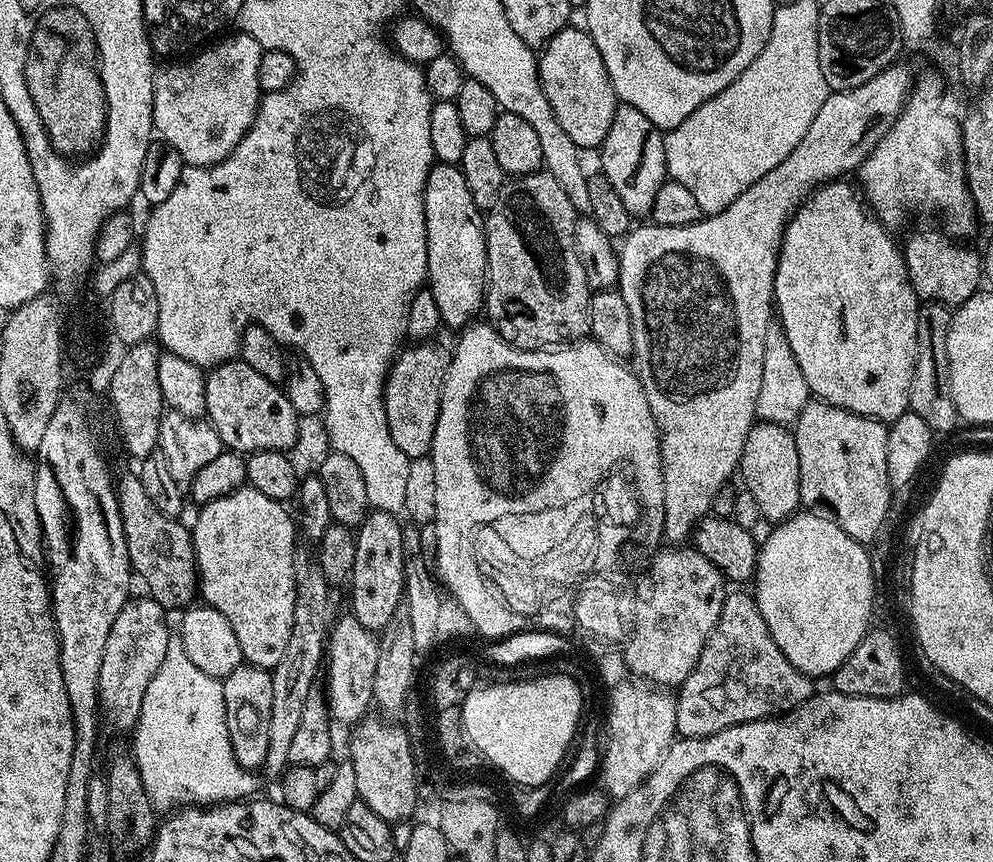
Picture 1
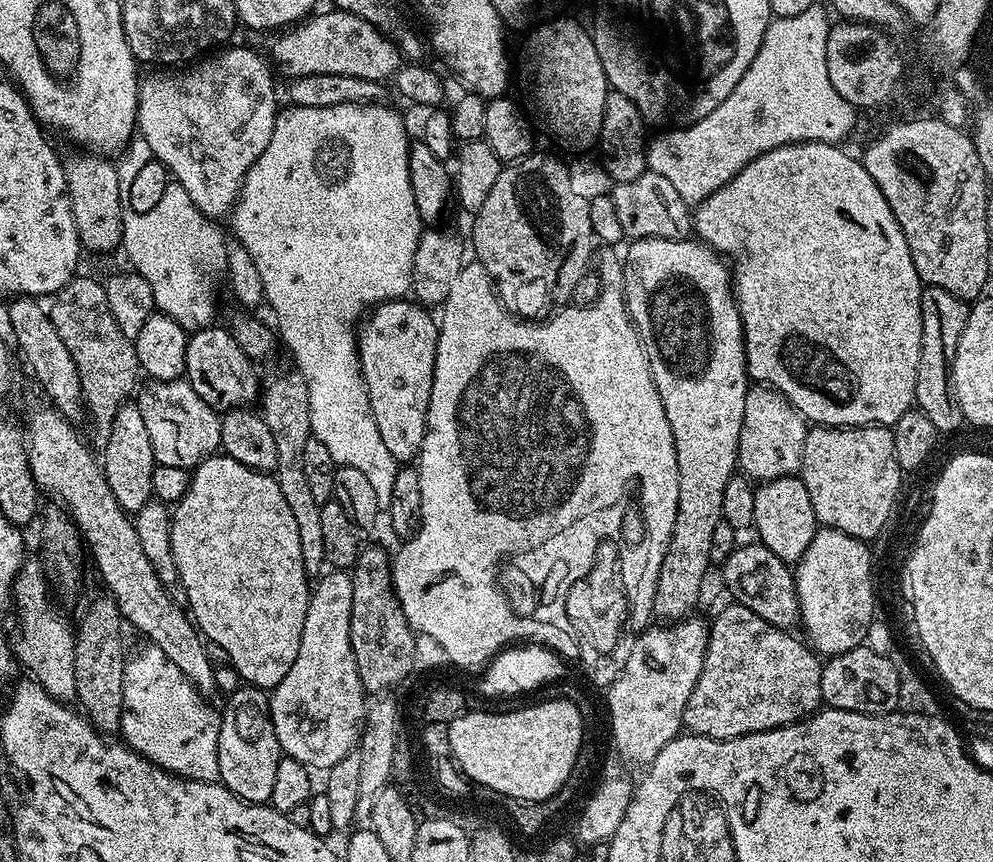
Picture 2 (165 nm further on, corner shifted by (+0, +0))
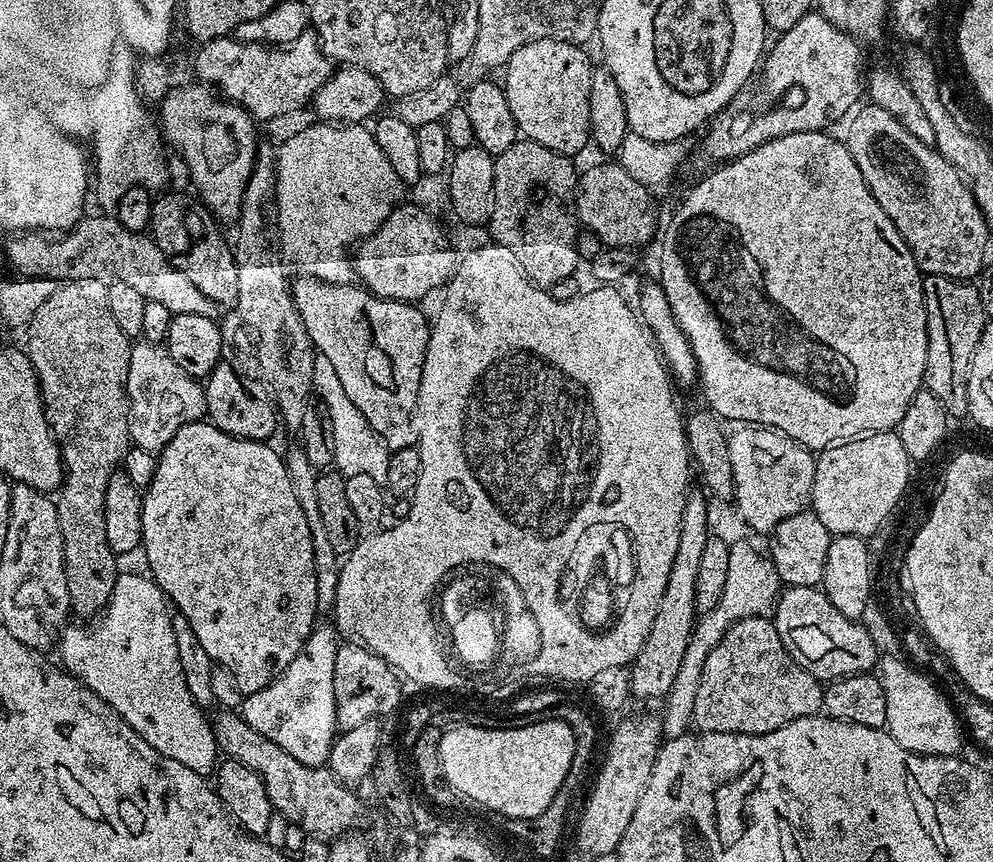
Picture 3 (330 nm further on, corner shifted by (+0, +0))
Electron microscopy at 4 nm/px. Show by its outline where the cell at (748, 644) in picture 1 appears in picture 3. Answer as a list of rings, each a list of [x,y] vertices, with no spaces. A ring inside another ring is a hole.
[[[751,616],[734,622],[710,650],[698,690],[690,697],[690,720],[701,732],[761,736],[798,718],[817,715],[823,707],[821,681],[794,662],[768,616]]]

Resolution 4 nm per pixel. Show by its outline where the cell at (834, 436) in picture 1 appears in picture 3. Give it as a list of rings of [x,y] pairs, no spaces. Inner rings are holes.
[[[899,431],[870,432],[842,444],[833,444],[816,456],[810,511],[833,536],[869,538],[872,528],[896,502],[908,472],[906,448],[896,437]]]

